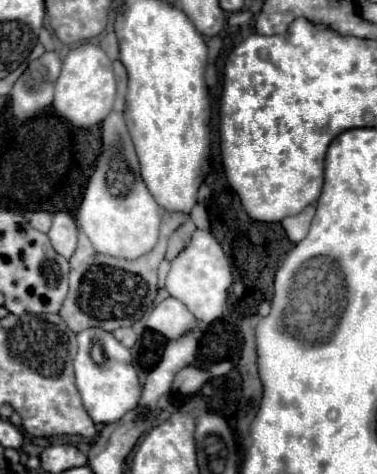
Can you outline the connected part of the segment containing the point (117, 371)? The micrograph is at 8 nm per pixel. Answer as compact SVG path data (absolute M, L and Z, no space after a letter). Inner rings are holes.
M83 330L83 334L77 334L79 352L75 356L75 378L77 378L77 390L81 392L83 406L91 420L95 424L111 424L117 422L123 414L129 410L135 410L135 406L141 400L143 386L139 382L139 376L131 364L131 352L113 338L113 334L105 330ZM99 342L105 362L99 366L91 358L93 344Z

